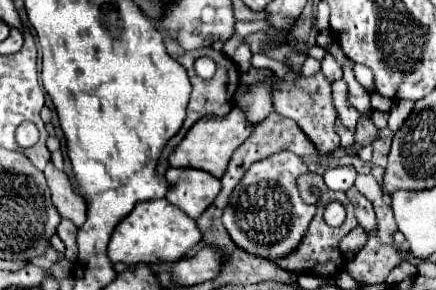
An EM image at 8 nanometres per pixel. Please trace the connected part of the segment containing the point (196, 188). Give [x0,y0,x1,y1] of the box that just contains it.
[166,168,220,218]

